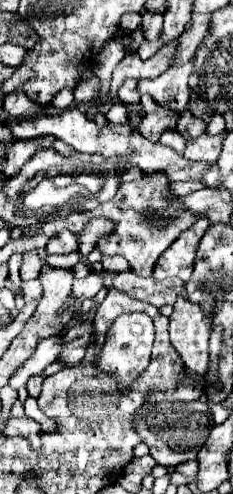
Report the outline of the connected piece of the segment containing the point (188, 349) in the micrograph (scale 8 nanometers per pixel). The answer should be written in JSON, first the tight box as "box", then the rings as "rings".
{"box":[170,296,212,376],"rings":[[[182,296],[176,300],[170,316],[170,342],[182,356],[186,368],[200,376],[208,372],[210,318],[212,314],[204,314],[198,304]]]}

